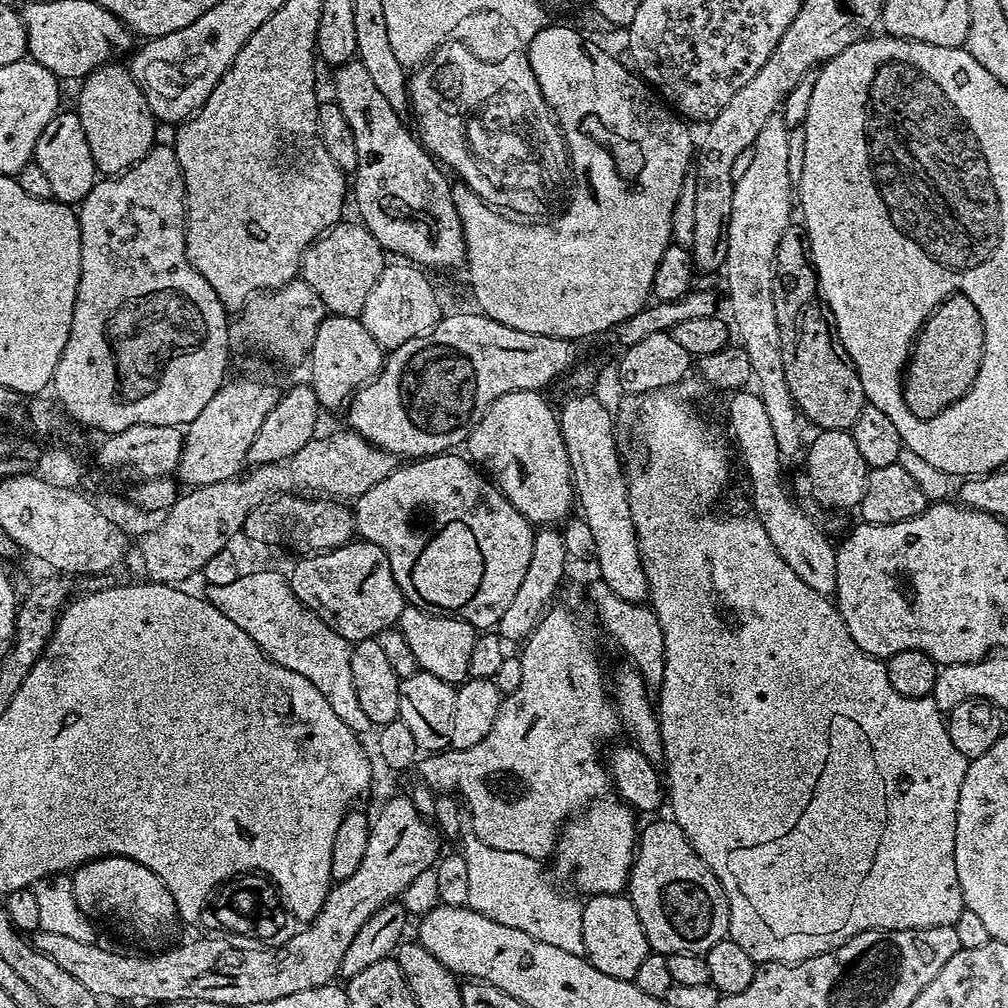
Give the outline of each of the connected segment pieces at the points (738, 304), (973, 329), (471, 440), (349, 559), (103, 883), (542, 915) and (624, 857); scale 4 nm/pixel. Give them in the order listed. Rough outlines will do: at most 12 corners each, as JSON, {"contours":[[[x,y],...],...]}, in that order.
{"contours":[[[758,130],[732,186],[730,324],[784,458],[802,448],[772,293],[793,223],[789,131]],[[964,295],[931,313],[909,353],[907,408],[928,420],[964,396],[984,353]],[[539,391],[502,394],[466,441],[533,526],[573,511],[560,421]],[[382,546],[301,555],[288,582],[351,642],[406,606]],[[102,856],[71,873],[86,915],[168,940],[176,903],[154,870]],[[462,845],[467,907],[584,956],[581,901],[541,861]],[[593,800],[561,827],[557,870],[588,896],[623,893],[637,813]]]}

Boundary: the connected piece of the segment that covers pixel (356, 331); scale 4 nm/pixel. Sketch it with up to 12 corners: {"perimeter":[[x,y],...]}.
{"perimeter":[[326,315],[310,353],[321,409],[343,409],[386,359],[358,318]]}

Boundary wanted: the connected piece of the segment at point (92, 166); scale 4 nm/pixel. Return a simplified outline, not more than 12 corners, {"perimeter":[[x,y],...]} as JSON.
{"perimeter":[[75,111],[57,112],[34,163],[60,203],[76,206],[98,173]]}

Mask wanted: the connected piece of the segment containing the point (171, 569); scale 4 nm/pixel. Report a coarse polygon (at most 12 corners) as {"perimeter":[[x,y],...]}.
{"perimeter":[[354,431],[177,495],[139,537],[157,584],[183,585],[281,494],[355,501],[398,457]]}

